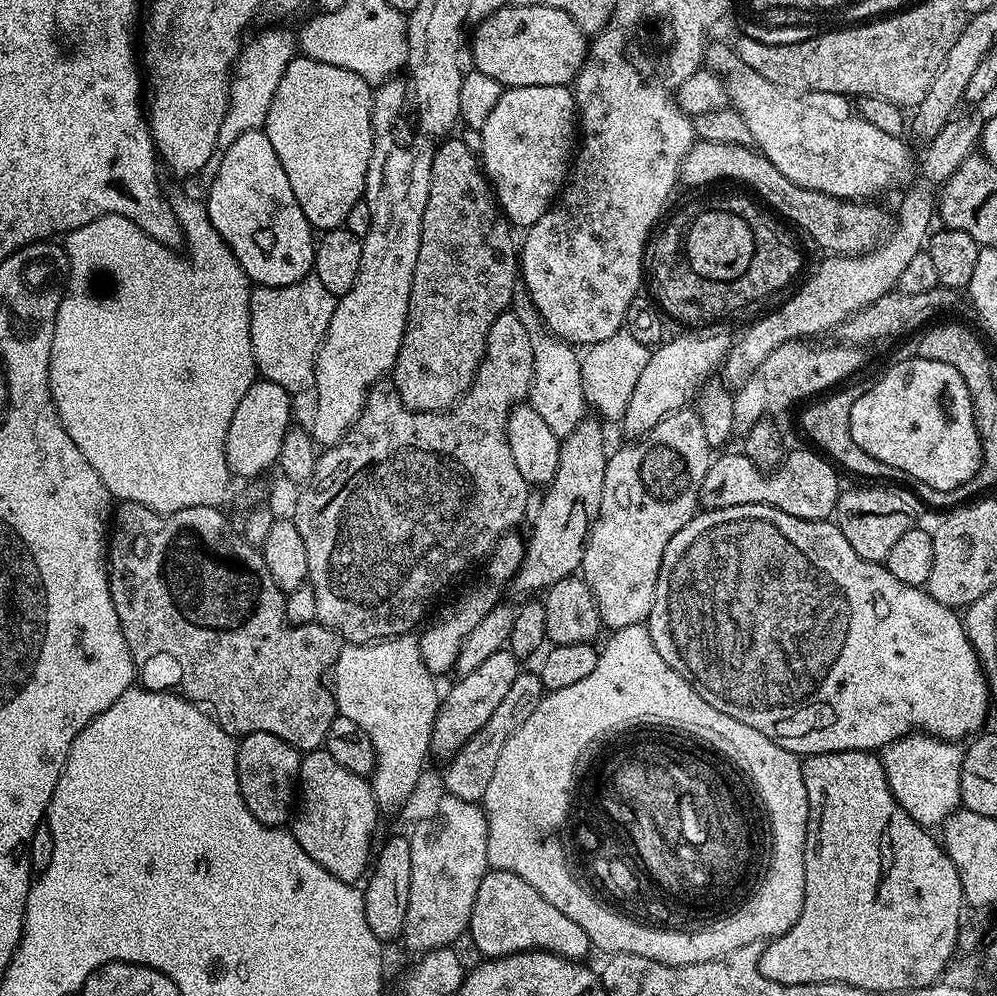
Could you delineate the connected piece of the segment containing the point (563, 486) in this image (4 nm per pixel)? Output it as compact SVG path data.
M585 418L569 436L560 441L558 470L543 489L544 501L536 512L532 533L527 533L524 557L510 581L510 588L516 592L536 594L536 591L547 590L560 580L581 571L588 535L592 533L592 523L598 518L602 506L602 486L609 458L609 453L604 452L601 421L593 419Z

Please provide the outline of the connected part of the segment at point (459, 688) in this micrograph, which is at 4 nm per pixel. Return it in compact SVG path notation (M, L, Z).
M501 650L490 654L482 666L471 671L466 676L459 677L456 684L449 690L447 696L441 699L440 707L437 708L434 726L432 728L431 755L451 758L465 742L478 732L490 720L506 696L514 678L520 675L521 661L507 650Z

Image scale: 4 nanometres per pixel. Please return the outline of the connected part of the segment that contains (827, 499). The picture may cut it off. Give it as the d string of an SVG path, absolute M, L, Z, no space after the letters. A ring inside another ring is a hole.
M725 451L720 454L725 454L725 456L720 456L717 460L715 457L709 463L706 478L702 478L699 507L704 510L711 510L714 508L729 508L730 506L759 506L765 504L771 508L782 510L794 518L828 520L836 511L836 503L842 491L842 483L840 484L839 478L836 477L837 469L819 451L811 451L789 451L778 467L771 470L754 466L754 462L750 462L750 458L739 451L736 451L737 453Z

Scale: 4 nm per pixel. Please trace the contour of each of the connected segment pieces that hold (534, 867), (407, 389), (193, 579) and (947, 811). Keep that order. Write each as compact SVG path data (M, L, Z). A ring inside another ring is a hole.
M647 623L615 629L609 636L612 637L605 642L604 648L599 649L600 657L598 658L598 666L594 666L594 674L582 678L582 682L574 682L574 686L566 686L566 690L545 694L538 702L534 714L530 714L530 718L526 718L526 722L522 722L522 726L518 726L518 730L506 742L506 746L502 746L502 754L498 754L494 774L490 777L490 786L486 786L486 794L482 801L484 816L488 819L489 865L493 869L512 871L518 877L524 878L555 909L562 911L586 932L593 949L601 948L604 954L618 952L638 954L642 958L650 958L654 962L662 962L677 968L687 964L710 962L747 944L767 942L786 934L786 930L790 930L790 926L794 926L794 922L798 922L798 914L802 914L804 887L806 886L804 843L808 829L808 799L806 798L806 782L804 781L801 757L782 746L778 746L770 738L766 738L766 734L758 734L758 730L754 730L754 726L746 726L746 722L738 722L738 718L730 718L730 714L722 714L722 710L714 710L714 706L710 706L710 702L706 702L706 698L702 698L692 689L691 683L685 677L679 676L673 668L666 666L666 658L662 658L662 654L658 654L658 646L654 646L654 638L650 638Z
M453 138L441 139L439 143L435 145L434 151L432 153L432 181L430 182L430 194L428 195L426 202L424 203L424 213L422 214L422 222L420 223L420 245L418 246L418 258L416 259L416 265L414 266L414 278L412 279L412 285L410 286L410 306L408 307L408 321L406 322L404 333L402 334L402 346L398 350L398 358L394 362L394 366L392 367L390 373L390 379L392 381L392 384L396 388L396 393L400 395L404 405L406 405L410 410L414 410L415 412L443 412L451 408L452 405L455 404L456 401L459 400L465 392L467 392L468 387L470 387L472 384L472 379L476 376L476 371L480 369L480 364L484 360L484 350L488 346L488 331L491 330L491 328L494 326L494 322L499 318L501 314L509 311L511 304L508 303L511 302L512 295L514 295L516 292L516 284L518 288L518 244L517 241L516 244L514 241L512 241L513 229L510 227L508 218L504 215L494 195L494 189L482 167L481 161L478 159L477 153L473 151L473 149L472 153L471 150L468 149L462 141L452 139Z
M133 500L117 503L114 508L114 519L110 524L110 539L107 541L106 563L108 565L108 589L114 602L114 610L118 610L118 622L122 626L122 634L126 638L126 646L130 646L132 661L136 667L136 680L139 687L149 692L169 691L168 668L176 671L176 684L179 695L192 701L197 706L203 706L214 717L216 723L222 726L233 738L243 738L255 732L274 734L282 738L297 752L313 752L316 748L324 748L324 740L330 730L330 722L338 715L336 698L333 689L326 683L326 677L331 673L342 647L339 634L325 624L313 622L310 624L293 624L289 626L283 619L268 620L268 612L283 613L284 601L272 600L272 592L276 588L274 578L266 570L263 551L252 547L243 535L232 533L226 517L216 506L190 506L177 512L156 512L153 508L142 506Z
M909 734L895 740L882 752L884 773L894 798L914 818L925 826L943 825L944 821L961 807L960 771L964 761L964 748L927 734Z

